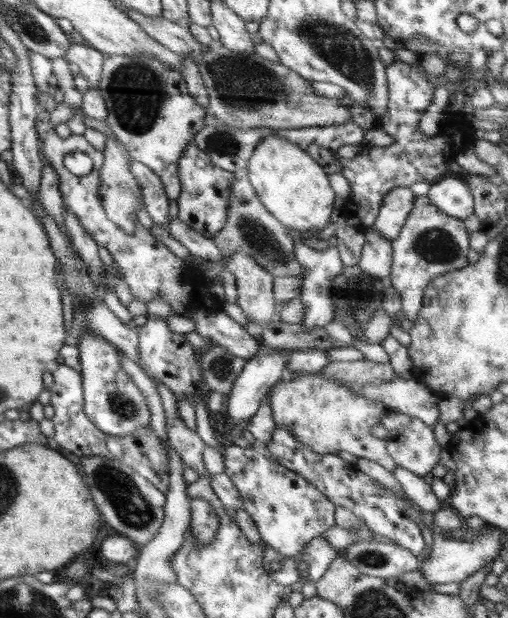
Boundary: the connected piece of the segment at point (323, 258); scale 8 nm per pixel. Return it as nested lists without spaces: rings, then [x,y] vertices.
[[[295,240],[295,257],[301,267],[305,269],[305,280],[302,283],[302,292],[300,300],[305,304],[305,319],[301,321],[303,328],[323,327],[325,324],[333,321],[335,317],[335,302],[333,302],[333,283],[335,277],[343,271],[343,264],[335,246],[324,250],[315,250],[310,248],[303,240]]]

